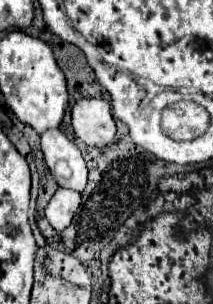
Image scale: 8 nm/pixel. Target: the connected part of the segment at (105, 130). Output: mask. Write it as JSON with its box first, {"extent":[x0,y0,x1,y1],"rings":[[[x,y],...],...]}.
{"extent":[72,98,116,146],"rings":[[[82,98],[72,108],[72,126],[76,136],[88,146],[106,146],[116,134],[110,104],[104,98]]]}

